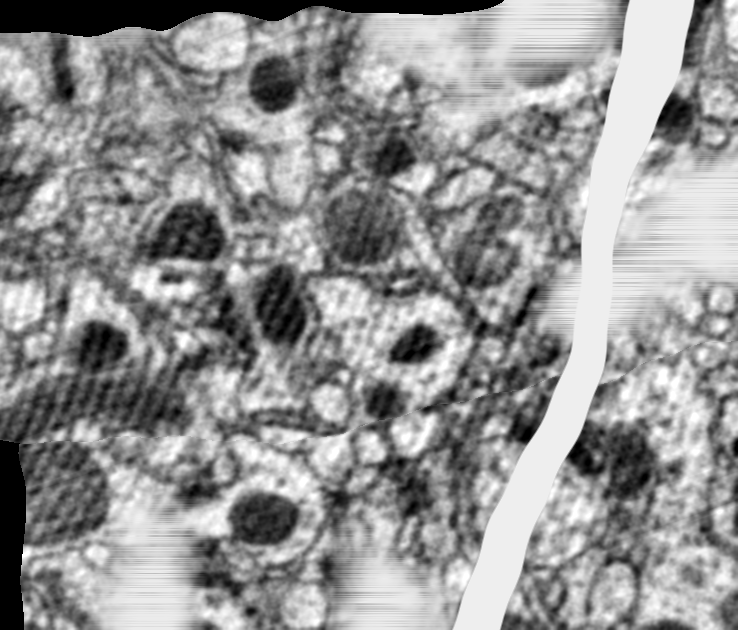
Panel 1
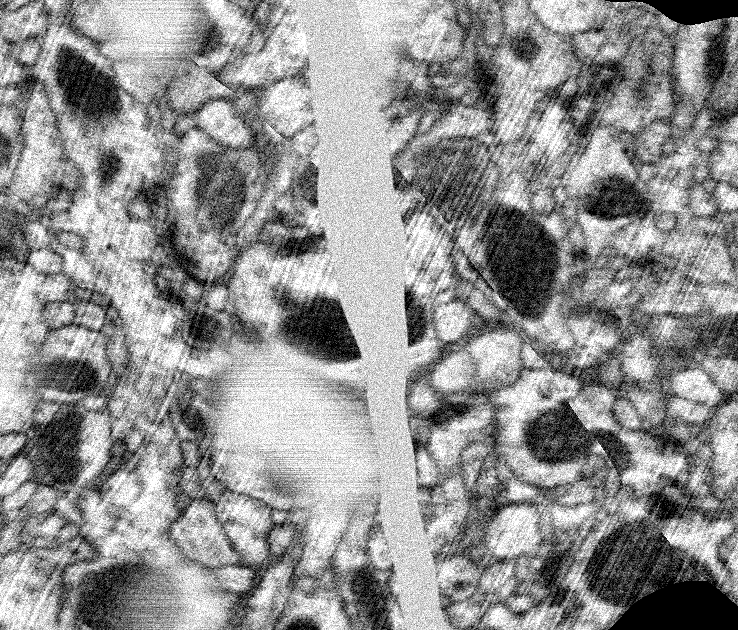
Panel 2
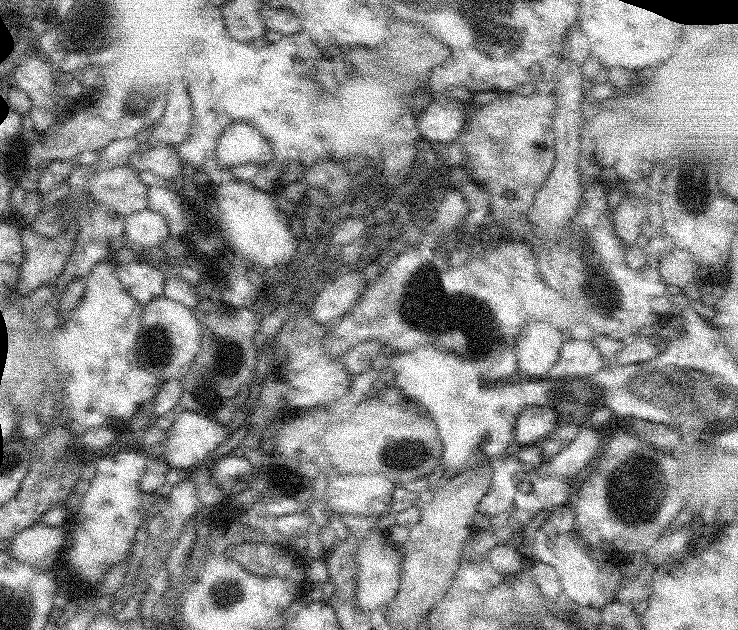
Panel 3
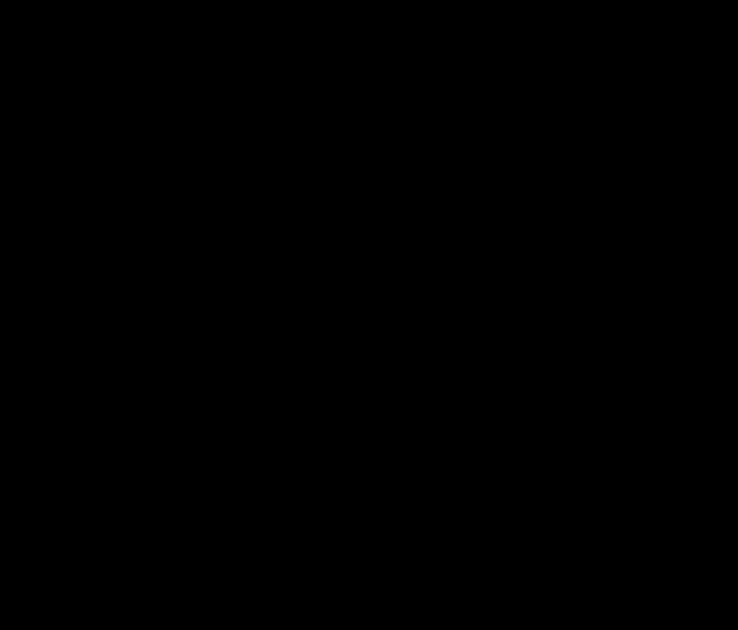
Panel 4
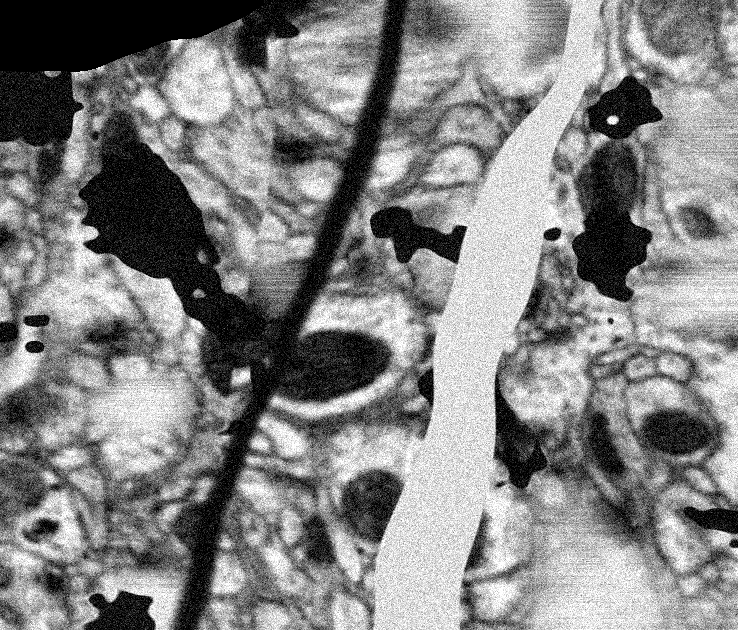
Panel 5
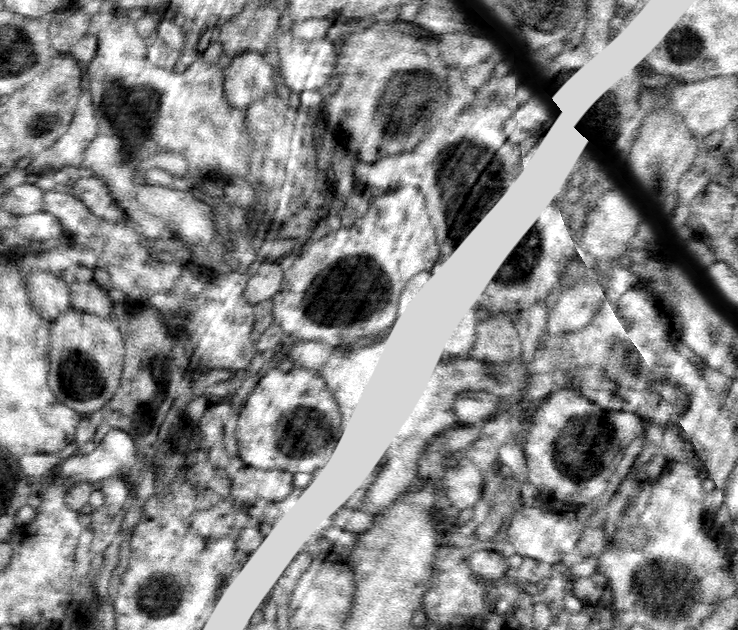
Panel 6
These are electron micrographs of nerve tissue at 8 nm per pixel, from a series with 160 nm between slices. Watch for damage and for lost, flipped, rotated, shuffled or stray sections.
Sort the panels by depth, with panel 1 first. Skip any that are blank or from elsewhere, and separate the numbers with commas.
1, 2, 5, 6, 3

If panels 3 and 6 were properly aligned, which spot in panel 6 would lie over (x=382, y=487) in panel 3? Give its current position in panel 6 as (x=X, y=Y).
(x=288, y=473)

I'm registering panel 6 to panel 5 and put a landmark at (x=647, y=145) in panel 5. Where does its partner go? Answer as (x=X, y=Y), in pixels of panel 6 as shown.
(x=81, y=64)

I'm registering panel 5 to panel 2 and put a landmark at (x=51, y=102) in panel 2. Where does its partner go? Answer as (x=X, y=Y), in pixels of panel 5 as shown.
(x=637, y=181)

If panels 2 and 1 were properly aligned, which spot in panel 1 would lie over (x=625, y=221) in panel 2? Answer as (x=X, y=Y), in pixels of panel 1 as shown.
(x=163, y=268)

